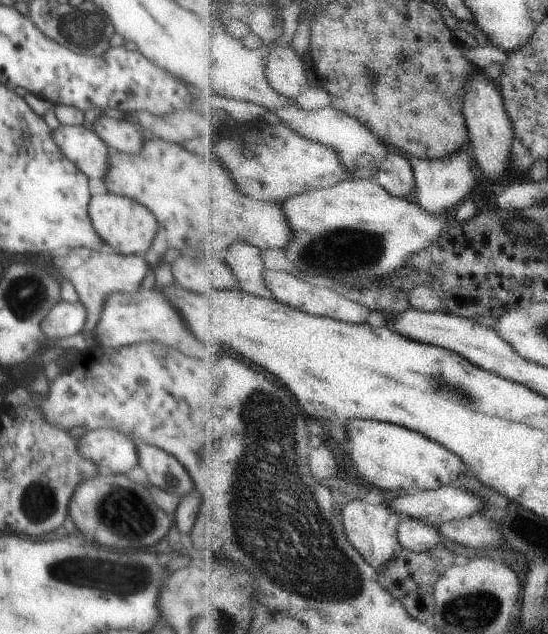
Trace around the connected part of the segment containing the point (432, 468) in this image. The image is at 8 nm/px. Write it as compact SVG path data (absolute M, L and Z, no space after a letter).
M359 418L347 423L353 473L373 491L426 492L455 484L467 471L463 457L438 441L400 425Z

